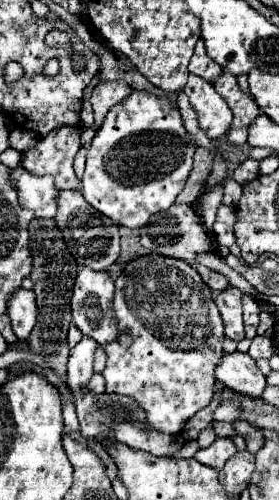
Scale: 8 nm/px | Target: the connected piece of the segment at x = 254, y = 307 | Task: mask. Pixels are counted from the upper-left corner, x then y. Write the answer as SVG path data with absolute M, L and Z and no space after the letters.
M244 295L242 303L244 303L244 329L246 329L246 337L254 339L256 337L256 327L260 323L260 319L258 319L258 303L250 295Z

